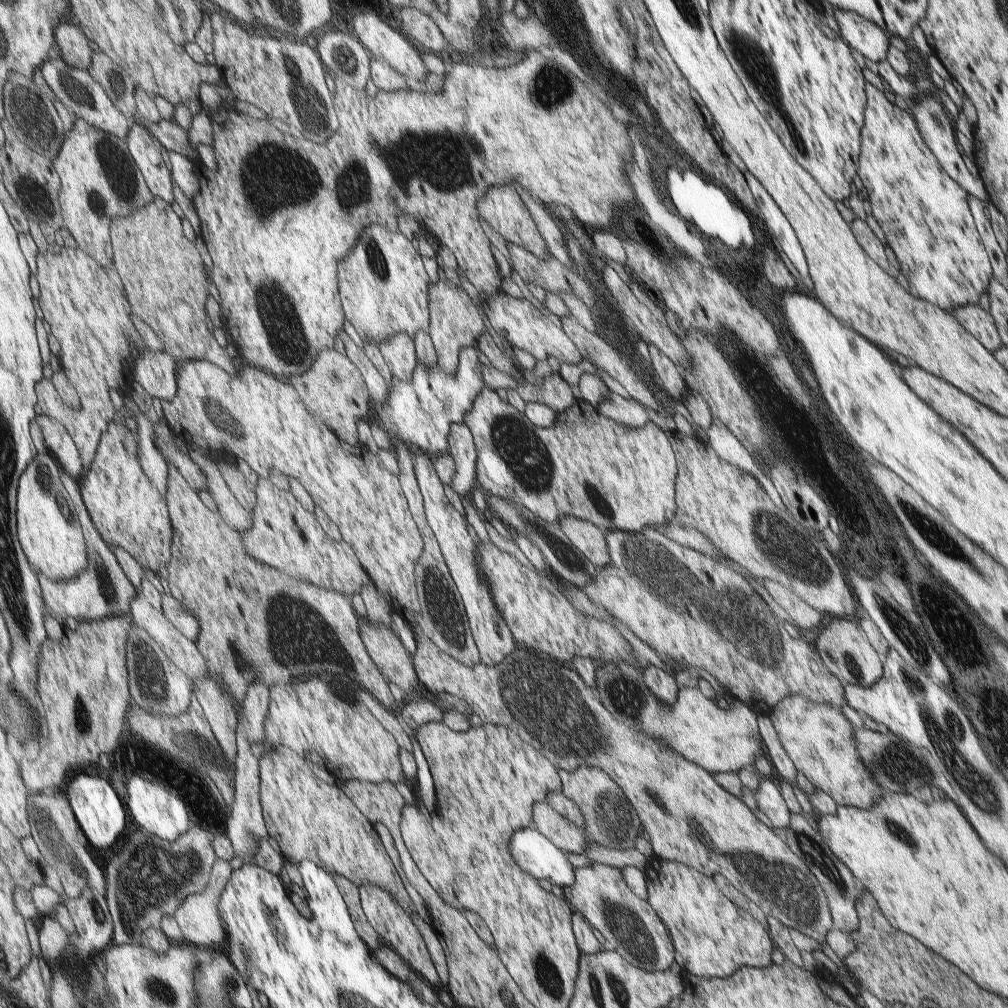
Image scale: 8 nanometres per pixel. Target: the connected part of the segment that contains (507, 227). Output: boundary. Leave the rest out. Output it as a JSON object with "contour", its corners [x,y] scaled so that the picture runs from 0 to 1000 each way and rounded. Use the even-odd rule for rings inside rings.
{"contour":[[[507,183],[484,188],[480,196],[474,201],[474,211],[482,216],[487,226],[492,228],[503,241],[512,242],[536,257],[545,253],[544,246],[532,227],[527,213],[523,210],[521,203],[517,200]]]}

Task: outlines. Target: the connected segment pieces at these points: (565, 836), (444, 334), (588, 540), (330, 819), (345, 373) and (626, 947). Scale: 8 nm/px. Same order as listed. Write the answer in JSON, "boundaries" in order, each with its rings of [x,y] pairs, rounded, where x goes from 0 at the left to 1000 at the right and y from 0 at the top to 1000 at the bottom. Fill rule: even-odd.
{"boundaries":[[[[532,796],[528,817],[559,846],[578,847],[583,831],[581,824],[573,822],[542,797]]],[[[436,277],[434,282],[427,285],[427,311],[429,313],[427,331],[430,336],[431,348],[433,349],[433,360],[442,372],[449,372],[454,366],[455,346],[468,344],[477,331],[482,329],[479,319],[476,316],[475,310],[473,310],[471,304],[467,301],[467,298],[463,295],[461,289],[458,286],[455,287],[451,285],[456,284],[449,285],[443,277],[442,280],[438,280]]],[[[561,511],[554,514],[554,523],[564,538],[591,563],[605,558],[599,529],[584,517]]],[[[285,740],[264,747],[258,753],[260,774],[259,796],[268,825],[285,853],[298,857],[313,854],[326,867],[338,868],[354,879],[369,875],[388,888],[413,915],[433,957],[438,976],[443,976],[443,960],[439,940],[426,917],[414,903],[403,882],[398,866],[389,854],[385,841],[373,825],[371,815],[354,802],[338,782],[318,774],[305,754]]],[[[332,346],[321,347],[310,361],[305,370],[288,376],[303,401],[312,409],[339,438],[348,442],[356,442],[356,417],[367,417],[367,389],[362,376],[353,360]]],[[[586,856],[584,859],[571,861],[568,877],[560,879],[558,882],[559,893],[566,900],[566,903],[577,907],[577,910],[594,927],[599,928],[602,941],[615,946],[616,950],[620,951],[620,954],[636,959],[640,964],[659,963],[668,958],[669,938],[666,938],[666,933],[662,929],[662,920],[641,892],[635,892],[631,887],[628,887],[612,860]]]]}

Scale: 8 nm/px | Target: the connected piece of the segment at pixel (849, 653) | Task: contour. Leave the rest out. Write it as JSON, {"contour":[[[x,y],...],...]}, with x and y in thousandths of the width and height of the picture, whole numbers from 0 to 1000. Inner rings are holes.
{"contour":[[[822,615],[813,629],[811,637],[805,637],[809,646],[819,662],[832,674],[834,679],[863,682],[874,673],[874,657],[868,649],[868,644],[858,633],[851,617],[840,617],[840,615]]]}

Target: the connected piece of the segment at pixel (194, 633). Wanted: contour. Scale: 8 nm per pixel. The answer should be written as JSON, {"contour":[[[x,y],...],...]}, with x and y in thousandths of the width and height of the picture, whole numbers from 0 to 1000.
{"contour":[[[165,584],[161,589],[161,601],[166,613],[190,636],[196,635],[199,627],[197,614]]]}

